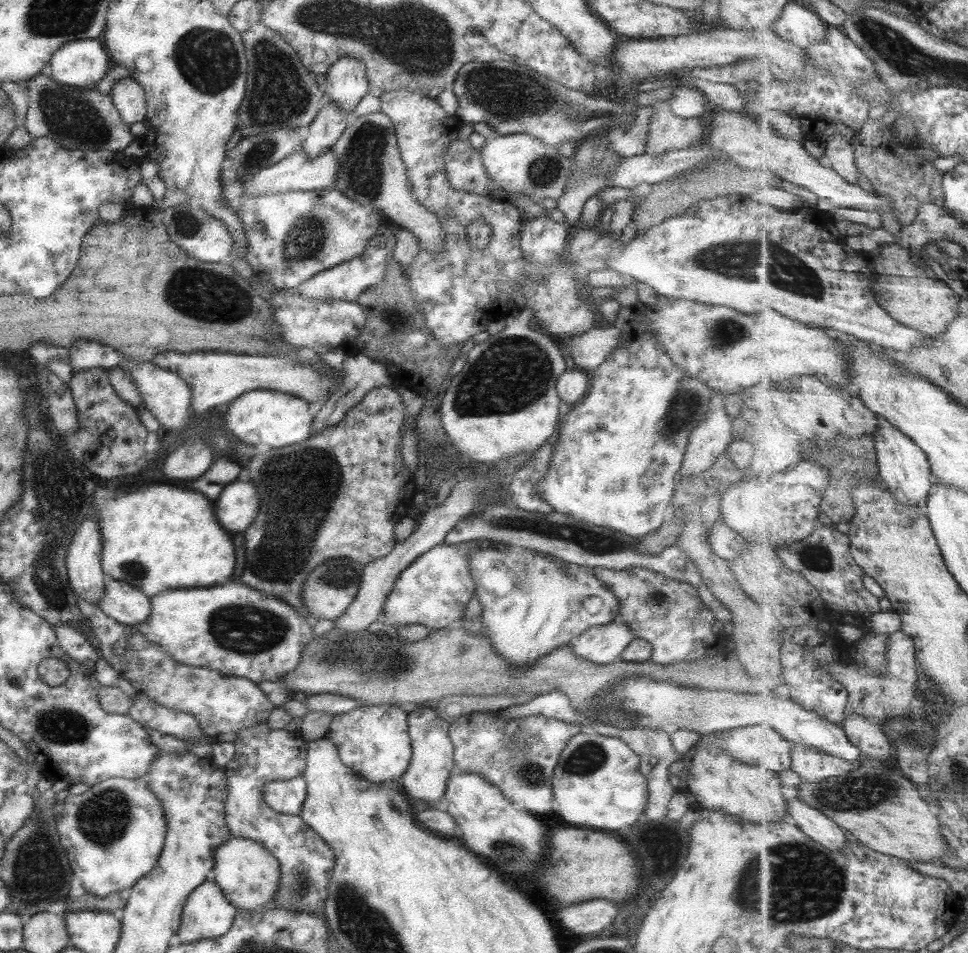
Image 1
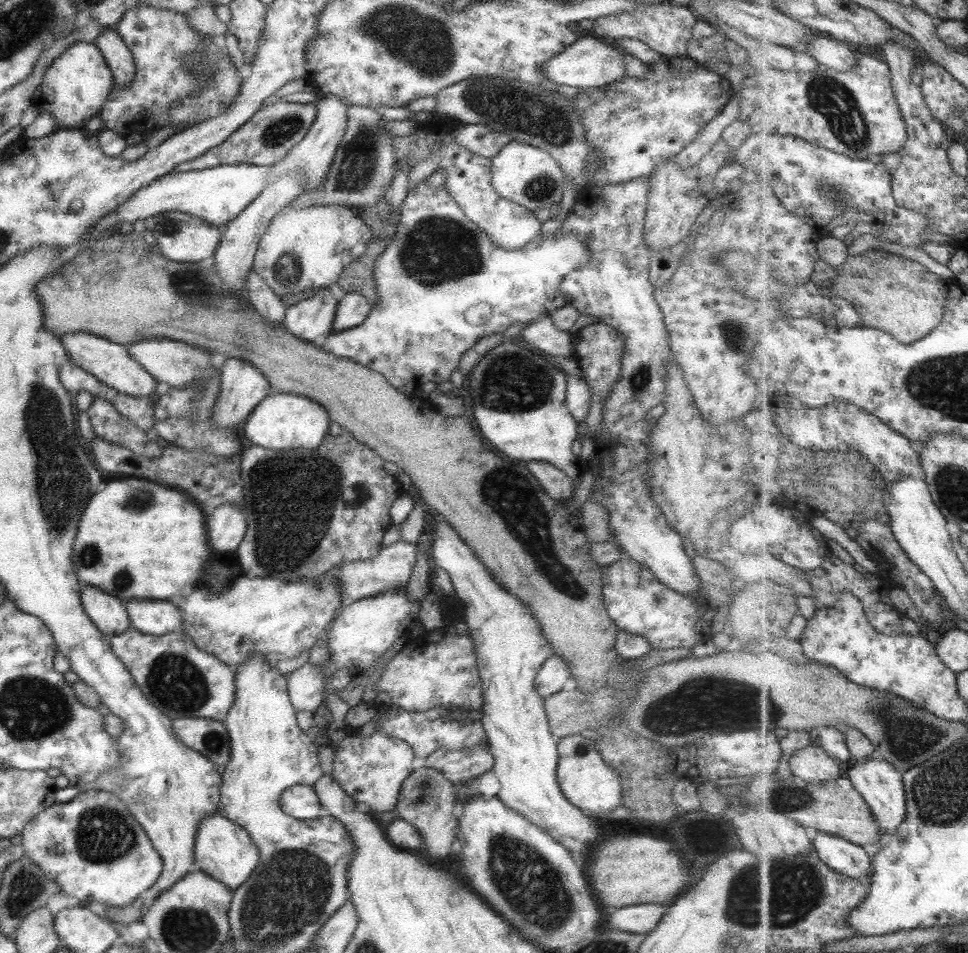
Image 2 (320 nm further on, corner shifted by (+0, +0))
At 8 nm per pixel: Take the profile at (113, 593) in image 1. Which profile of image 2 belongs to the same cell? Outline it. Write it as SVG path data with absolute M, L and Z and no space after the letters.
M130 599L124 602L124 607L131 628L140 633L161 636L182 628L182 618L175 600Z

